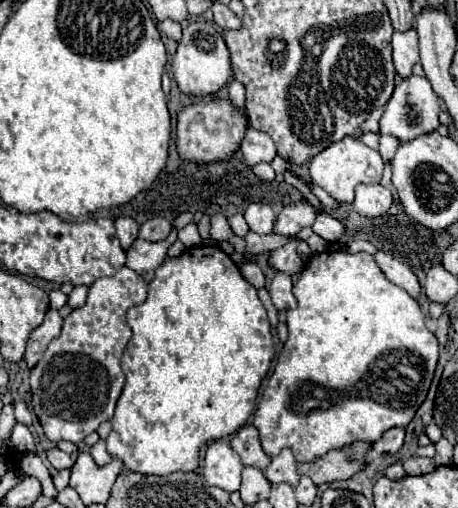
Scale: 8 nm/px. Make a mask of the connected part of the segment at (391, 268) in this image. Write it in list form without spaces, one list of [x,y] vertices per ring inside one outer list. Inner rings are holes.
[[[376,251],[372,257],[374,257],[374,261],[380,265],[382,273],[384,273],[392,283],[404,287],[412,297],[418,297],[418,293],[420,293],[418,279],[416,279],[416,275],[414,275],[404,263],[400,263],[398,259],[394,259],[392,255],[388,255],[388,253],[384,253],[384,251]]]

